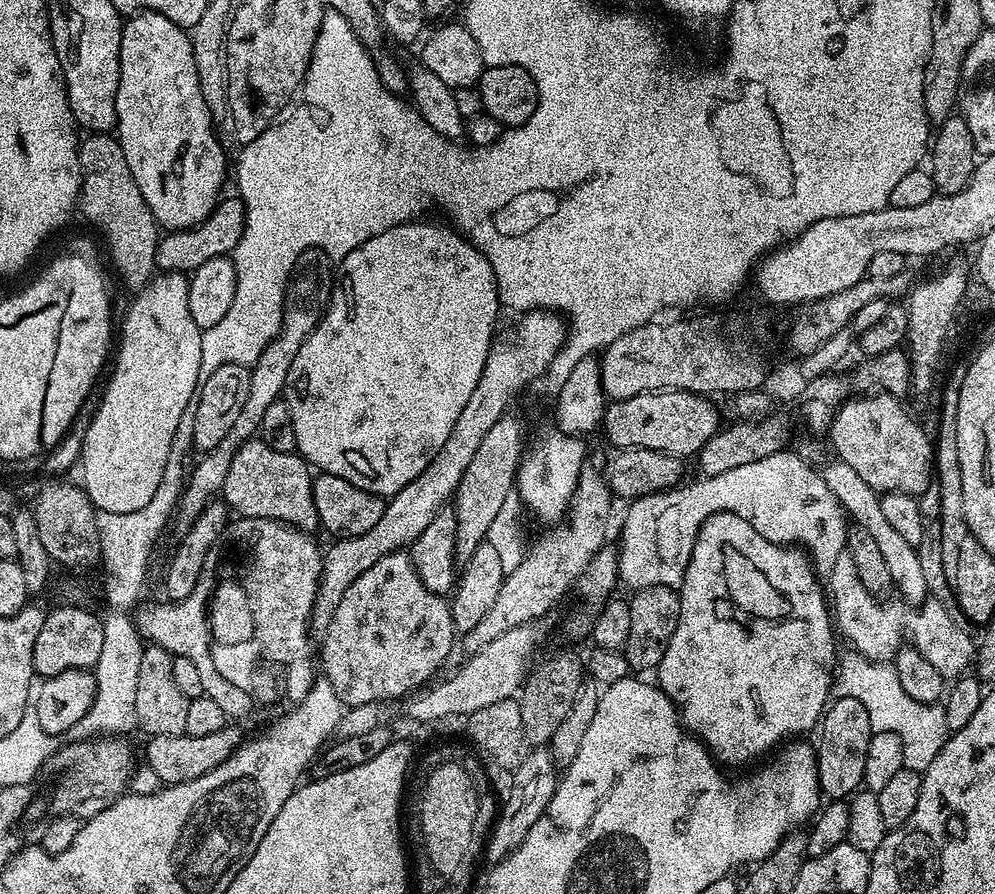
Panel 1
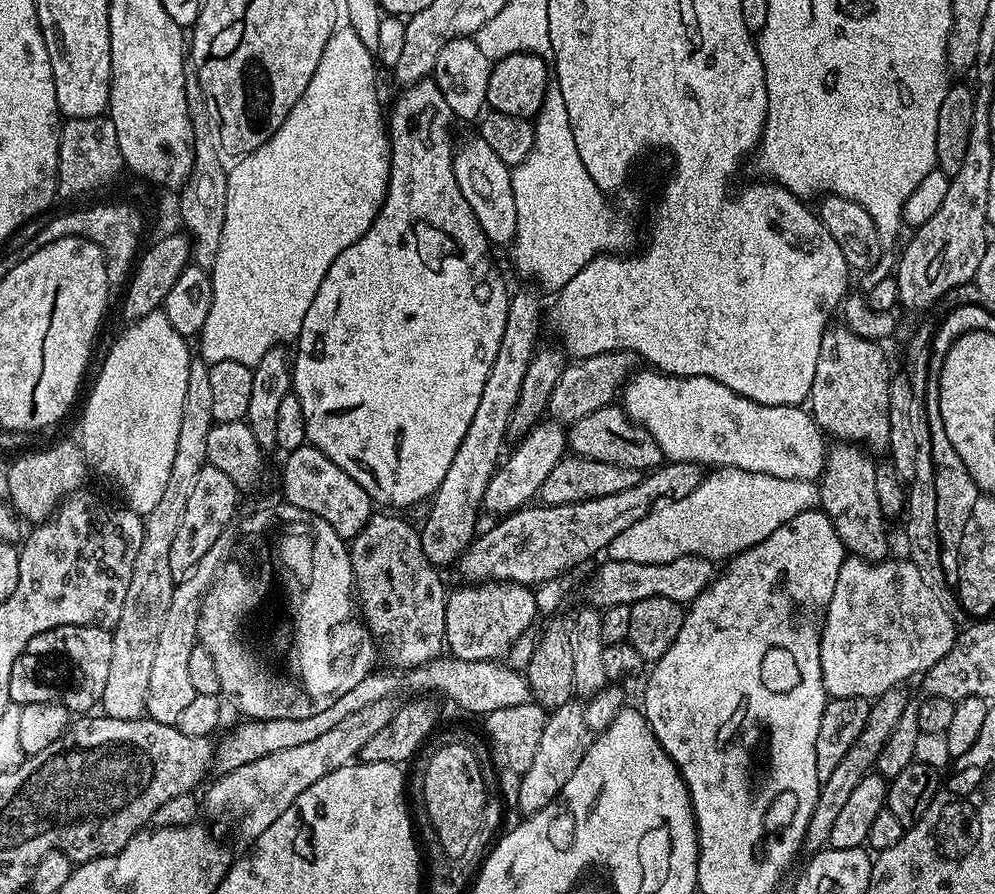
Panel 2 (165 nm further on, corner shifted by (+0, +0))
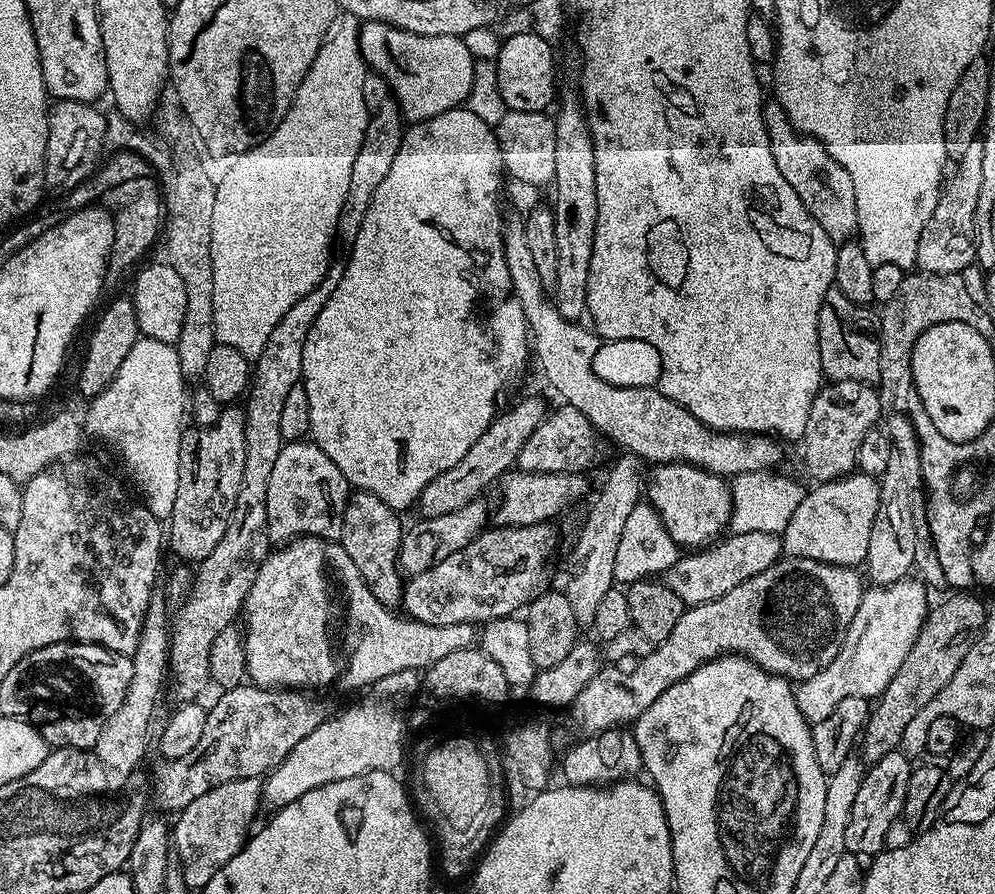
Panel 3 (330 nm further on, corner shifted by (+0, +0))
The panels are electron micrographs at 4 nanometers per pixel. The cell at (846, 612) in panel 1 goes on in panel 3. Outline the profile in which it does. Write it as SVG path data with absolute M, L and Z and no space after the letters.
M919 578L865 587L834 662L795 689L798 710L802 710L809 724L822 722L822 718L828 717L830 710L842 702L842 698L871 701L882 695L886 686L890 686L890 678L898 674L898 666L906 662L906 654L910 654L914 642L924 629L924 621L930 611L928 595L929 589Z

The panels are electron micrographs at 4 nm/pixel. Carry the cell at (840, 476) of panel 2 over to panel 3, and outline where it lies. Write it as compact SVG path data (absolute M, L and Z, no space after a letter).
M833 380L825 383L820 393L815 396L810 406L810 414L806 414L806 430L802 437L804 443L804 468L813 476L813 481L827 482L841 479L856 468L856 455L868 432L880 420L882 401L875 387L853 380Z

